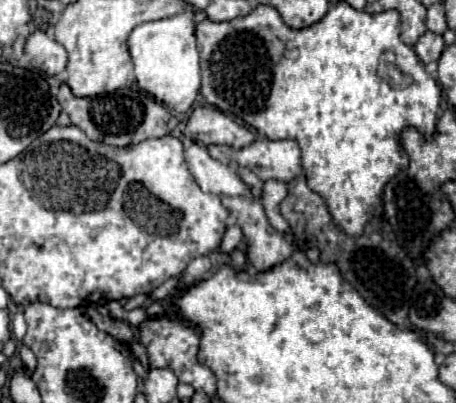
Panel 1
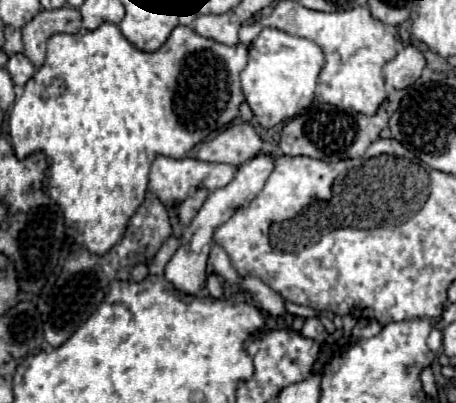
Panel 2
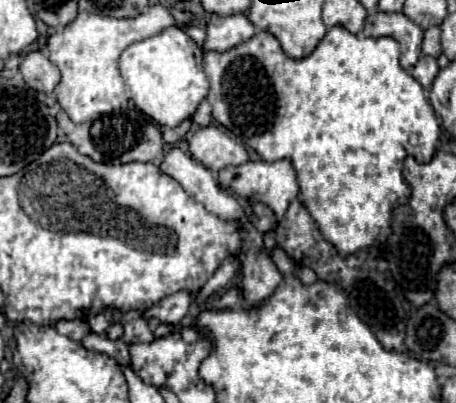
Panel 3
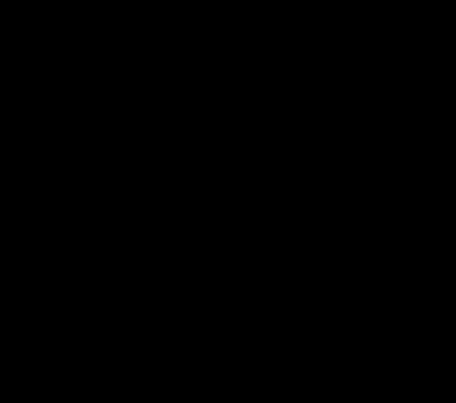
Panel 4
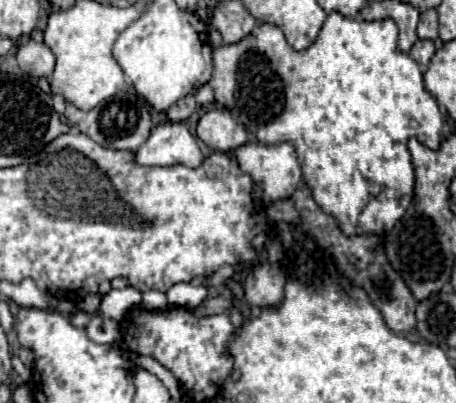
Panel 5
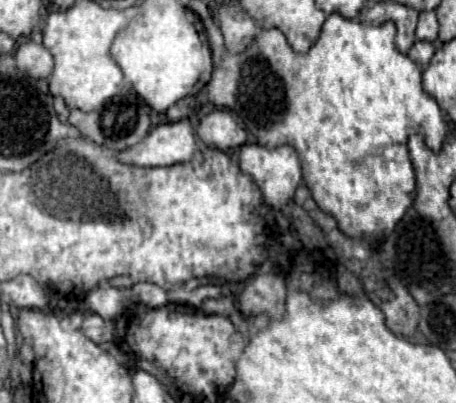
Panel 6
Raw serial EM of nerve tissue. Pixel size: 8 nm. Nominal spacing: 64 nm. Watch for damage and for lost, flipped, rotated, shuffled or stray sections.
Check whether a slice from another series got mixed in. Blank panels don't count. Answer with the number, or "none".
none

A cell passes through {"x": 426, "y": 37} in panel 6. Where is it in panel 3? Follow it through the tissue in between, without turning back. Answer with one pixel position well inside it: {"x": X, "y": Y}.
{"x": 431, "y": 46}

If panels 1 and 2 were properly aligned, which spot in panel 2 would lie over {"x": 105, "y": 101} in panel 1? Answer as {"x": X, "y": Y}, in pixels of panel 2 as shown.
{"x": 343, "y": 115}

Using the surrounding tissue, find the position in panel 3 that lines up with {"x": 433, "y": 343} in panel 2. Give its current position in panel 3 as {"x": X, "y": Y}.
{"x": 15, "y": 347}

